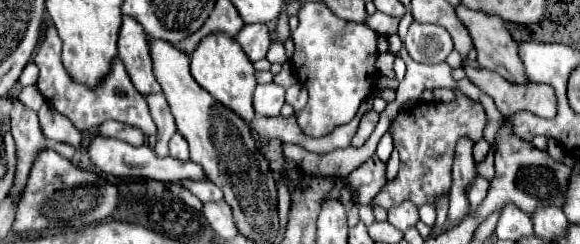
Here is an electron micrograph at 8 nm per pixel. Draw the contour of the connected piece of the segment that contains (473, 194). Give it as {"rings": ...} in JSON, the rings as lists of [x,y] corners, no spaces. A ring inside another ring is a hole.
{"rings":[[[480,175],[475,177],[475,180],[466,189],[466,196],[469,200],[470,211],[469,215],[476,212],[478,206],[482,203],[487,195],[490,182]]]}

